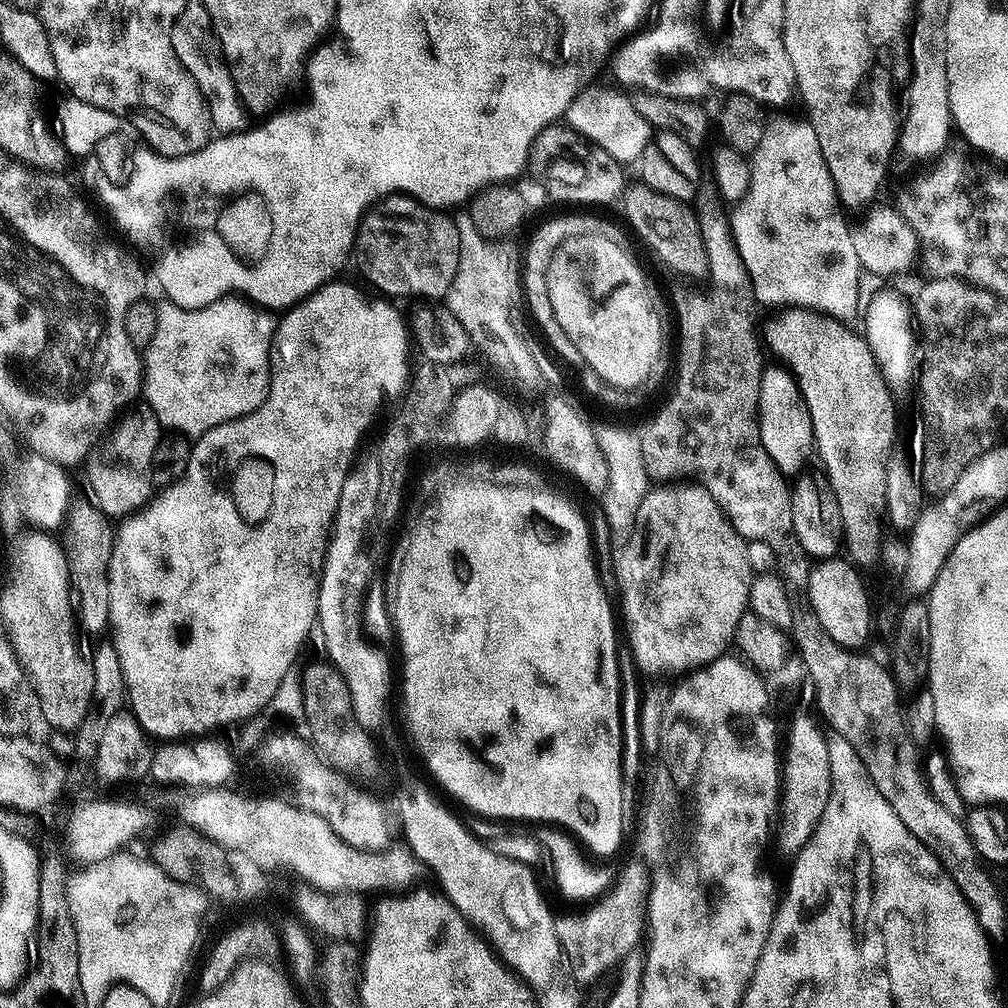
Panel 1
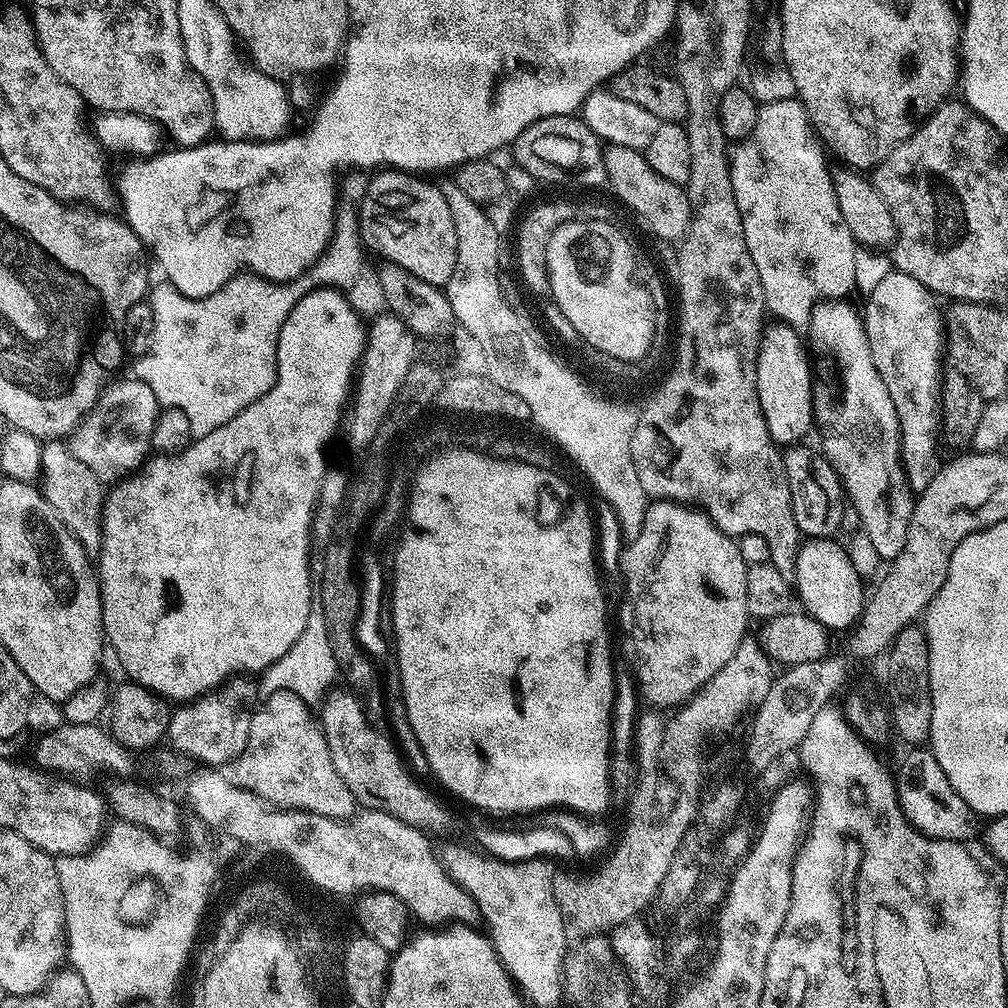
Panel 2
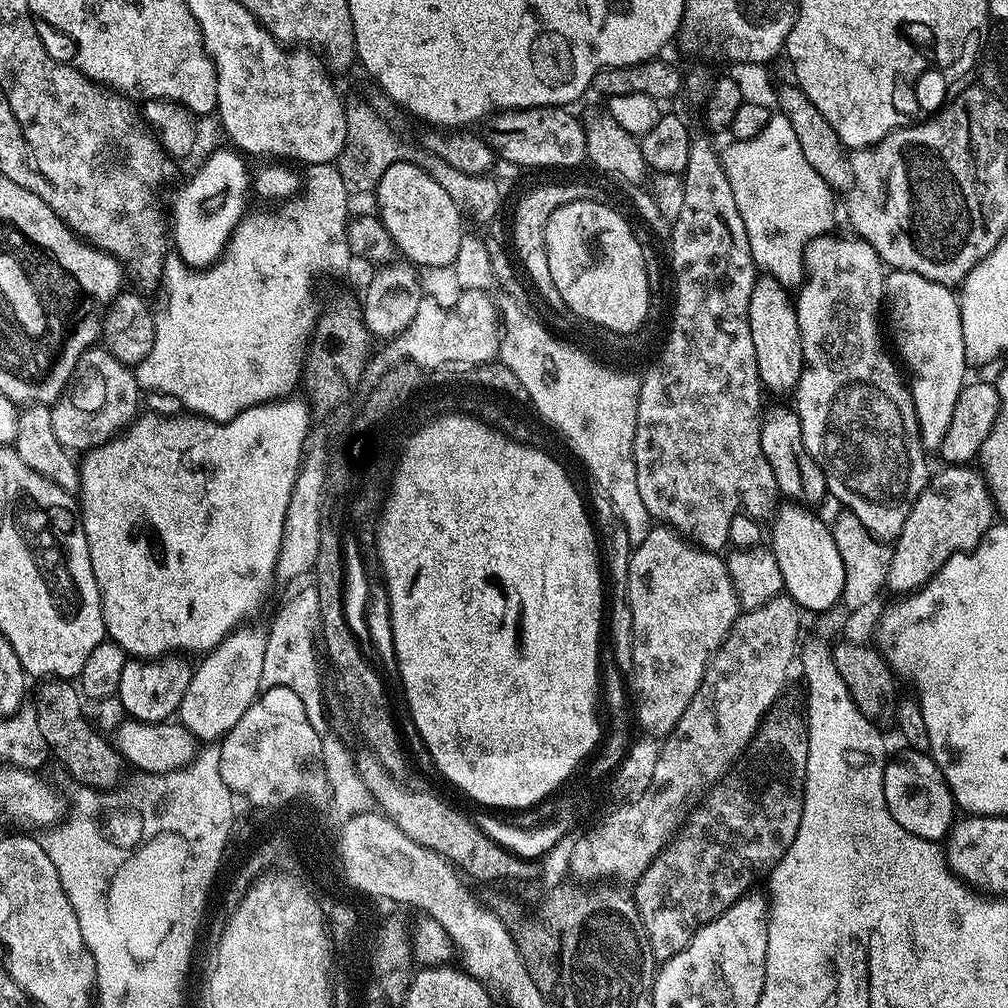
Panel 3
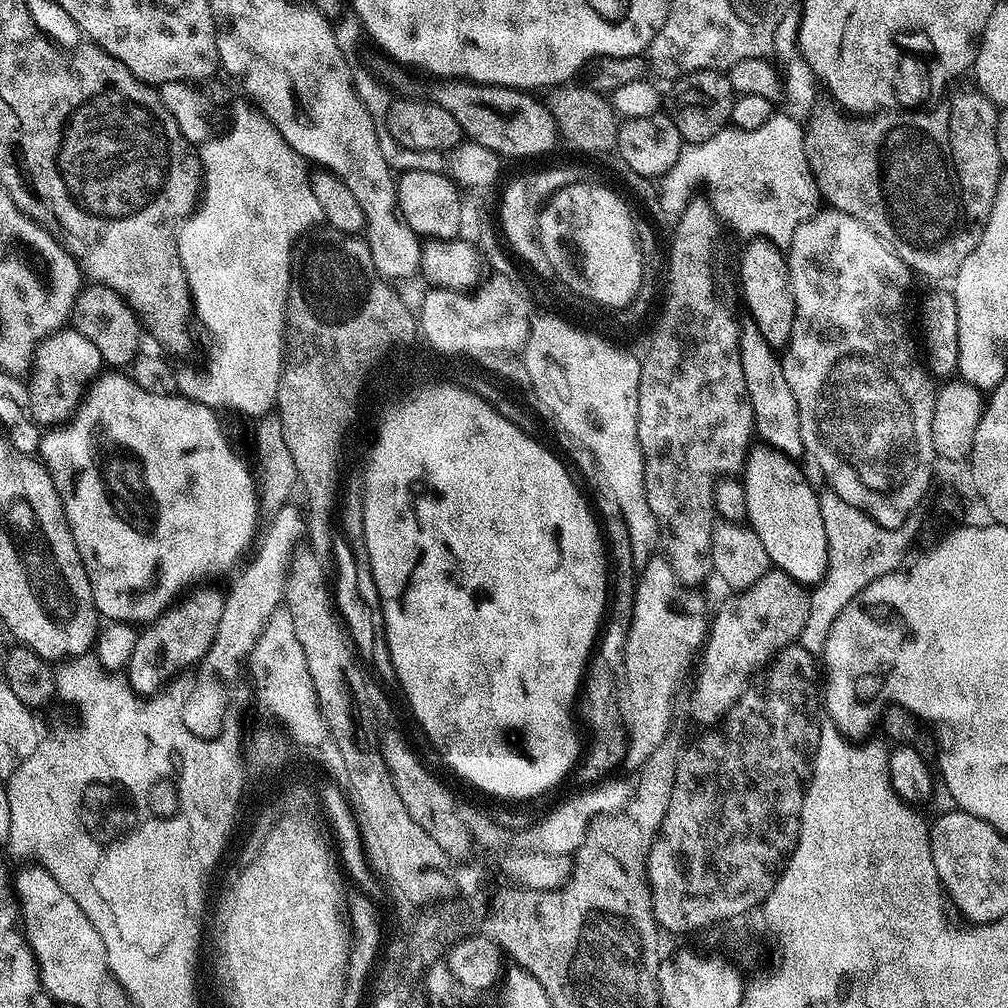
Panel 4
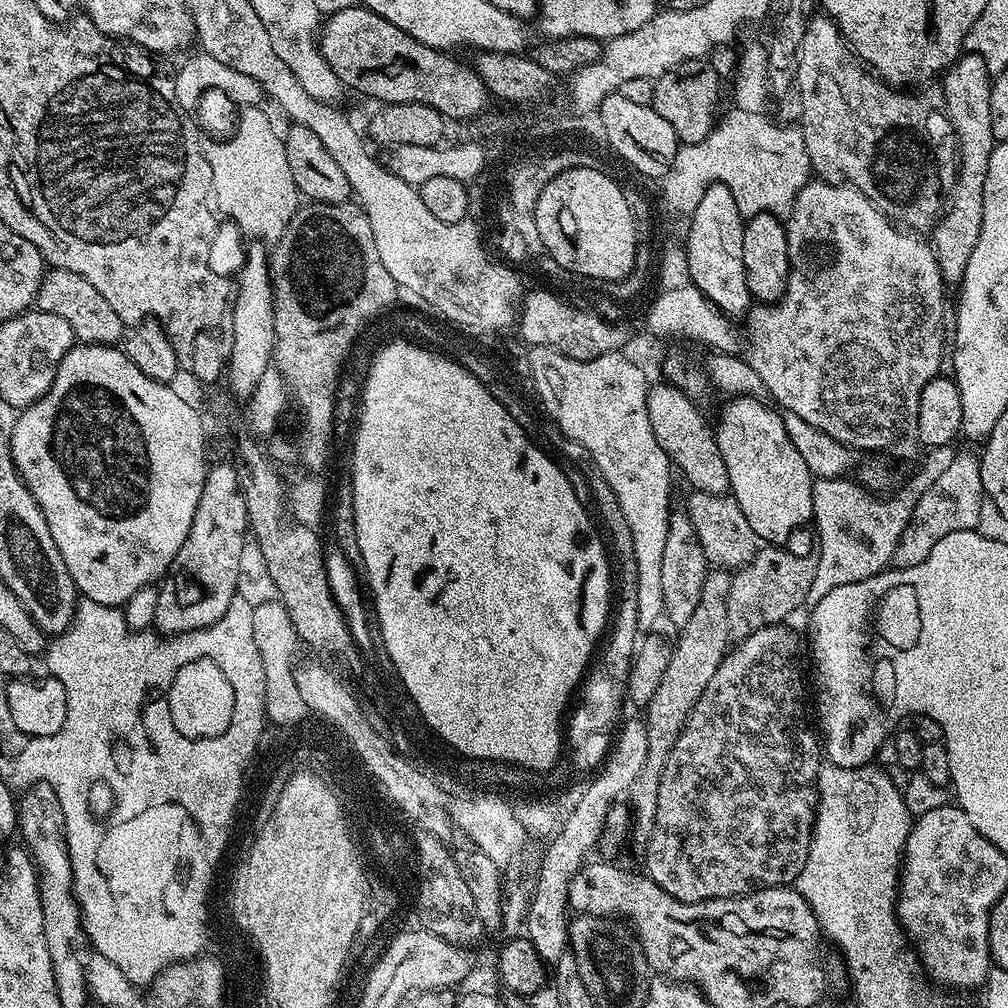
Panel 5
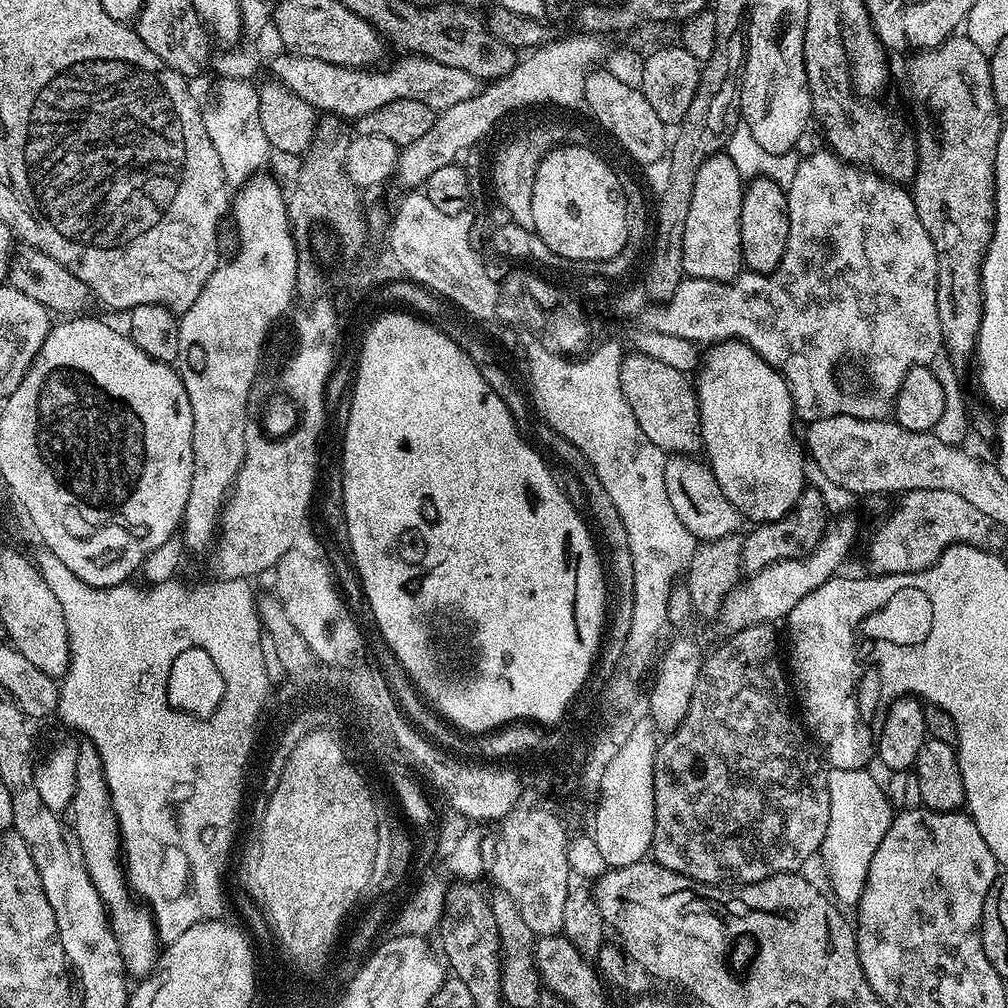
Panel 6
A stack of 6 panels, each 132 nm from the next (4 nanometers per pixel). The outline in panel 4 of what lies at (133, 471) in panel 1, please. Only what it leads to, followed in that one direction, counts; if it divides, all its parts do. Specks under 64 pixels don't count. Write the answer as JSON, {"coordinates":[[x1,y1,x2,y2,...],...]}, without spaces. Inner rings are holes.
{"coordinates":[[65,326,59,332,51,332,37,345,30,361,30,375,26,380,32,399,32,416,36,423,41,426,65,423,75,412,86,389,101,372,102,361,98,346,94,346,90,338,82,338,82,334,71,326]]}

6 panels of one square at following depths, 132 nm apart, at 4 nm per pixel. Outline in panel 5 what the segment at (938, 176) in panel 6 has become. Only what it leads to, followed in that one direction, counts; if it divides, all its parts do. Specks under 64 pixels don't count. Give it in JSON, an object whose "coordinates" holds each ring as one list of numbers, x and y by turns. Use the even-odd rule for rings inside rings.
{"coordinates":[[965,51,960,59,943,73,944,79,944,100,942,96,942,107,948,113,948,121,952,124,952,130,956,137,956,146,958,149,958,167,956,169,956,185,952,188,950,199,947,201,946,207,936,222,936,227,931,229,930,243,936,254,936,261,938,262,938,270,942,274,945,285,959,286,964,281,966,274,966,266,970,266,970,254,974,254,974,246,978,246,978,238,982,234,982,214,984,213,984,187,986,186,986,178,988,177,988,167,990,166,990,154,992,149,996,147,997,140,994,138,994,130,990,126,990,90,992,89,993,73,989,72,986,62,982,62,982,58,978,54,970,51]]}

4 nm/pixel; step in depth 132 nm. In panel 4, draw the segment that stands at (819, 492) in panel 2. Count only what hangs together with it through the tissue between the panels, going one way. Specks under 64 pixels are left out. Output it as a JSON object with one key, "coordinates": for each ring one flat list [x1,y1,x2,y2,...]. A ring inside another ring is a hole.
{"coordinates":[[744,314,738,320,740,336,738,350,742,360,742,375,746,378,746,394,750,394,752,422,754,432,763,443,774,450,793,458,805,455,804,443,800,437,798,422,798,402,794,402,794,393,790,391,790,382,786,382,784,365,777,349,771,348,762,338,758,326,754,326,752,317]]}

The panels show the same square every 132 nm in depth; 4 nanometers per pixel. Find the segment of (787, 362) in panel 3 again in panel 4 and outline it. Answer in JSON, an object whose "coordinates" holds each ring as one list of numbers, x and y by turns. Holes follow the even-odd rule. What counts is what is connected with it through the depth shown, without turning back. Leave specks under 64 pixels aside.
{"coordinates":[[752,238,740,252,740,292,744,295,747,315,752,317,754,326,758,326,762,338,771,348,780,350,794,330,796,307,792,293,792,279,788,269,788,257,785,249,774,246,774,242]]}

